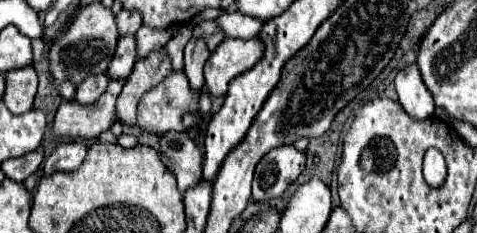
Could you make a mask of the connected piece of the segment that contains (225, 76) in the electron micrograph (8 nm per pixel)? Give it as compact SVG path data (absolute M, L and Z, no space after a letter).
M260 37L250 41L224 39L204 65L204 79L210 89L210 95L226 95L230 81L236 75L252 69L262 55L264 41L260 41Z

